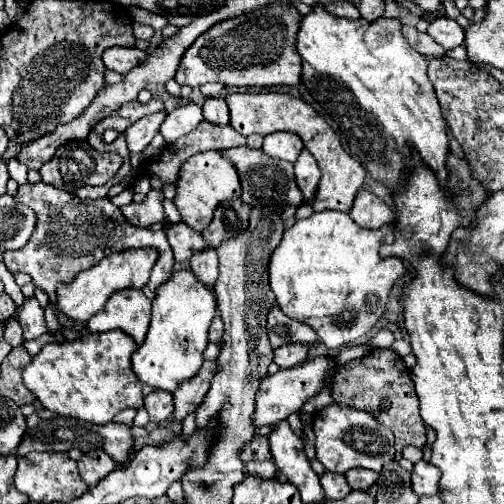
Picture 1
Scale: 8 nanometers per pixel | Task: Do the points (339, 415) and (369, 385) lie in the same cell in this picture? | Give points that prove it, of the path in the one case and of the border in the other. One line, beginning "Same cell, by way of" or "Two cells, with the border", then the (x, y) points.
Two cells, with the border (334, 402), (372, 414), (372, 417), (375, 417), (376, 421), (380, 422), (380, 425), (384, 425), (384, 427), (392, 430), (397, 451)

